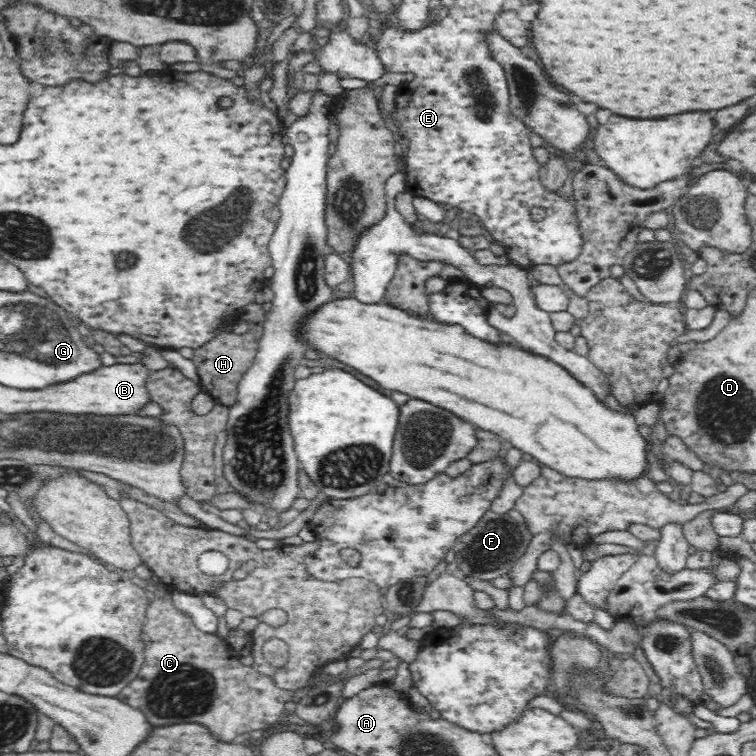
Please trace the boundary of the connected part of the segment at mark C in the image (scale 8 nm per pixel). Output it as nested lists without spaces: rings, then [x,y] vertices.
[[[169,596],[149,604],[142,640],[146,662],[138,678],[116,697],[142,710],[154,726],[176,724],[162,720],[198,722],[208,726],[218,740],[228,742],[228,738],[242,732],[266,729],[286,711],[284,704],[294,696],[294,690],[280,688],[271,676],[241,664],[238,652],[228,646],[225,638],[196,629],[192,620],[173,606]]]

